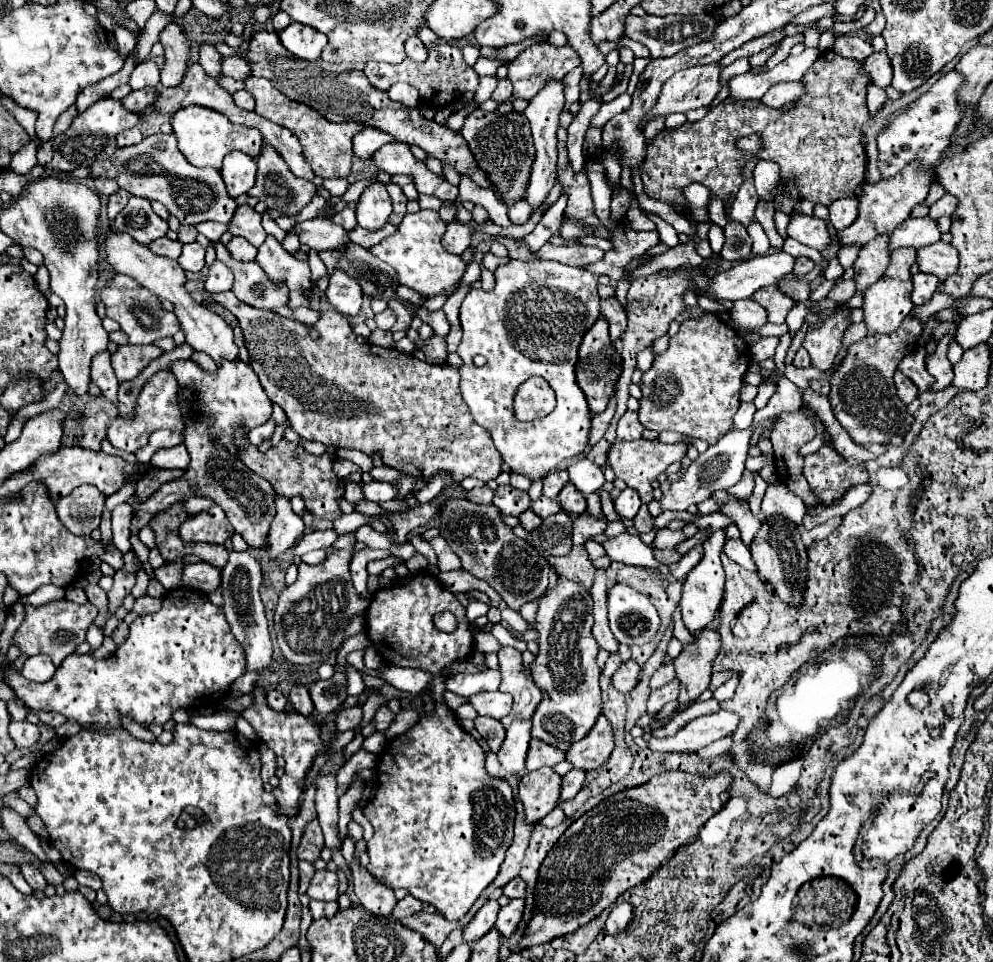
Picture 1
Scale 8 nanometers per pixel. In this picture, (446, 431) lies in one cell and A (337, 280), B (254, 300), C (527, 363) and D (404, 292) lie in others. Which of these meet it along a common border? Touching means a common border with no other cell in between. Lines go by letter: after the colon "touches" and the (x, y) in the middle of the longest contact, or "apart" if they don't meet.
A: touches (341, 312)
B: touches (249, 304)
C: touches (475, 420)
D: apart

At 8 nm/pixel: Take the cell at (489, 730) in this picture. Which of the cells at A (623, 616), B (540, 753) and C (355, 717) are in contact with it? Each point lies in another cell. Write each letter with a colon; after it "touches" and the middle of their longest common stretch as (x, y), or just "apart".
A: apart
B: apart
C: apart

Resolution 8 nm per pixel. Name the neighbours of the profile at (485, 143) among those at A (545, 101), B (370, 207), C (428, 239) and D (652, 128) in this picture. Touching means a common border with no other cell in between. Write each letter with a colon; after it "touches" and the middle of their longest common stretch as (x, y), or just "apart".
A: touches (534, 155)
B: apart
C: apart
D: apart

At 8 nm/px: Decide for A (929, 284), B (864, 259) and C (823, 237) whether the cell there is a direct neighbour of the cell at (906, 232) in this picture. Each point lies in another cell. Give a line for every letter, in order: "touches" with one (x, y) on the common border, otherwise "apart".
A: apart
B: touches (887, 243)
C: apart

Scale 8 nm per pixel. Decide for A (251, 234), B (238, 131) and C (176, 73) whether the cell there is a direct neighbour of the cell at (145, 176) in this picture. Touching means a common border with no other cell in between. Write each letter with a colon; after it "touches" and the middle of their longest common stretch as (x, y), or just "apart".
A: touches (232, 215)
B: touches (186, 157)
C: apart

